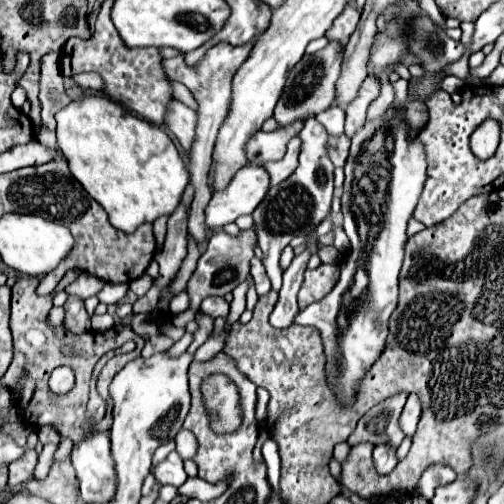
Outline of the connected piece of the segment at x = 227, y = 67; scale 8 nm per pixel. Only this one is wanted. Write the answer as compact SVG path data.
M252 40L248 46L240 46L240 48L234 48L226 42L220 42L220 44L216 44L208 50L206 58L196 68L186 66L184 54L178 54L170 60L162 60L162 70L166 72L166 76L170 80L182 82L192 92L192 96L198 104L198 110L196 110L196 114L198 114L196 136L194 136L194 142L190 146L190 164L188 164L192 186L194 186L194 200L192 200L190 220L188 220L188 232L196 238L198 244L204 244L206 236L208 236L208 228L204 224L204 208L212 198L212 190L210 190L210 184L208 184L208 170L210 170L210 162L212 162L214 140L218 136L218 128L222 126L222 120L226 118L228 104L230 104L230 82L232 82L232 76L236 74L236 70L240 68L240 64L250 54L250 46L254 46L254 42L256 40Z

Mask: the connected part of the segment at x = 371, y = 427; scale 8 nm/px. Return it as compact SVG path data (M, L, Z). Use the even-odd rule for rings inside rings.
M408 392L394 394L380 404L372 406L358 422L356 430L348 438L350 446L356 446L360 442L372 442L374 446L378 444L392 444L398 448L398 444L404 438L404 432L400 428L400 414L406 404Z

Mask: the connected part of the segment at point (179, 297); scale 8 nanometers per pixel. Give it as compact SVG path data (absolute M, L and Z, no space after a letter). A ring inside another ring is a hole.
M180 292L180 294L176 294L174 298L172 298L172 302L170 302L170 312L174 312L174 314L178 314L178 312L184 312L184 310L188 310L188 302L190 298L188 298L188 294L186 292Z

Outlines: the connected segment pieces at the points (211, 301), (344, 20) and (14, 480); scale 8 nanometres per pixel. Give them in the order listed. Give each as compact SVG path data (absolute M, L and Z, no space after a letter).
M210 296L210 298L204 298L200 310L204 314L210 314L210 316L228 316L228 302L224 298L218 298L218 296Z
M348 4L344 8L344 12L334 20L334 24L332 24L330 32L326 34L326 38L328 40L338 40L342 46L346 46L346 40L354 32L354 28L358 24L358 18L360 18L360 12L352 4Z
M26 448L26 452L22 454L22 458L14 460L10 464L10 480L8 480L8 486L14 488L14 486L20 486L24 484L26 480L30 480L34 476L34 468L38 464L38 454L36 450L32 448Z

